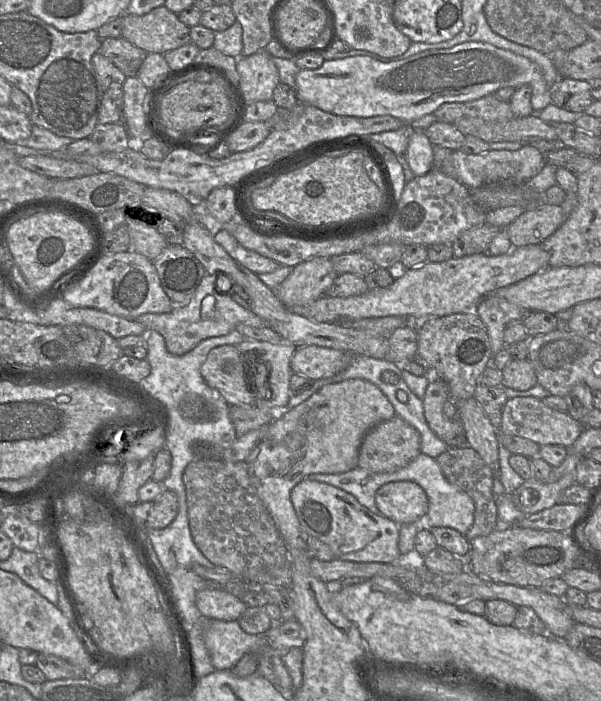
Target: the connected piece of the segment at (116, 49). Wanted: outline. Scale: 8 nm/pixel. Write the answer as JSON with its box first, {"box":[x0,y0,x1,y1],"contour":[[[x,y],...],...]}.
{"box":[99,36,148,77],"contour":[[[122,36],[102,39],[99,52],[110,59],[126,77],[137,76],[148,54]]]}

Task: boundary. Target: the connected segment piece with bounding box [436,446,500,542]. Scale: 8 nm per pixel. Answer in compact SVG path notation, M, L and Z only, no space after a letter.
M470 446L449 447L436 458L445 478L453 485L466 492L474 501L474 522L466 538L472 541L479 536L486 536L499 528L497 506L493 493L493 473L481 456Z

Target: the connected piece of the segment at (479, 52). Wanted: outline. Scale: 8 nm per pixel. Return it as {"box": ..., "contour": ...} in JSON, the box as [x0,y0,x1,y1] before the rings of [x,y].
{"box":[296,41,552,124],"contour":[[[482,41],[430,49],[391,62],[381,62],[369,56],[325,60],[319,68],[300,69],[296,75],[296,95],[300,103],[341,116],[391,115],[404,124],[434,113],[443,103],[466,103],[494,94],[500,88],[523,85],[531,88],[533,114],[552,103],[550,86],[533,62]]]}

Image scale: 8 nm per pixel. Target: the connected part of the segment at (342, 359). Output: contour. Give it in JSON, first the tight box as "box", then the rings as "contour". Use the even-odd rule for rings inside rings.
{"box":[290,345,351,380],"contour":[[[316,345],[300,346],[291,358],[290,366],[296,374],[319,380],[333,377],[346,369],[351,362],[351,355]]]}

